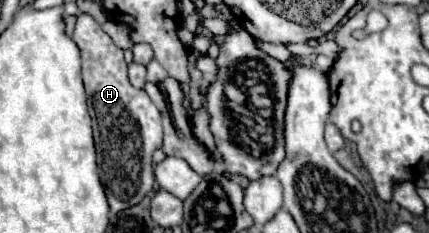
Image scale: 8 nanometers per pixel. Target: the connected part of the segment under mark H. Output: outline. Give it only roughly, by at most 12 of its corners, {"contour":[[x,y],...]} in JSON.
{"contour":[[92,16],[72,38],[110,212],[142,202],[160,112]]}

